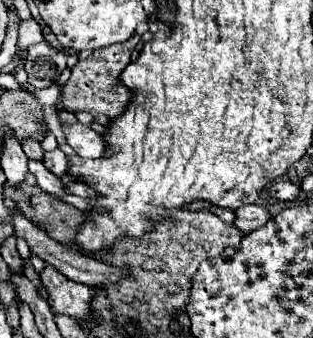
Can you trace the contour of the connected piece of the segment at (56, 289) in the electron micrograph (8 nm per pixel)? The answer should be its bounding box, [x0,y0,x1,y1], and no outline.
[41,266,95,320]

